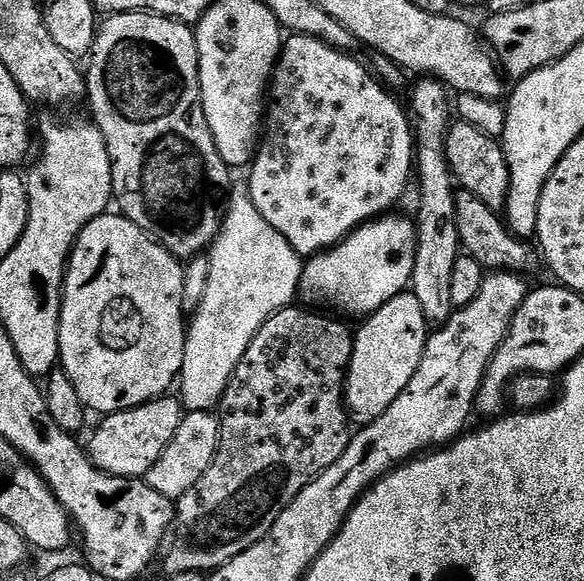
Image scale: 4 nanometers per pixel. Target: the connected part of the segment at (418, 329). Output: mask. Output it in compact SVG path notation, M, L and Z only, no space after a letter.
M407 290L392 298L380 310L361 321L362 329L357 329L354 338L354 349L350 359L350 368L346 371L346 386L344 389L344 403L346 411L355 425L371 424L380 414L396 402L400 390L412 382L412 374L416 374L416 366L420 366L420 358L426 349L428 339L428 322L424 318L424 310L420 310L420 298L416 298L413 291Z

